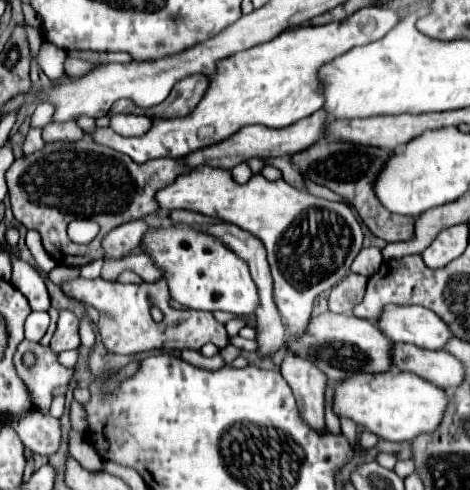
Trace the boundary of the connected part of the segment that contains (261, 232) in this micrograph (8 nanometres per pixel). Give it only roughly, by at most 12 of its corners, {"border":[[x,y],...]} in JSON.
{"border":[[196,167],[156,193],[250,231],[302,335],[364,239],[344,203]]}

